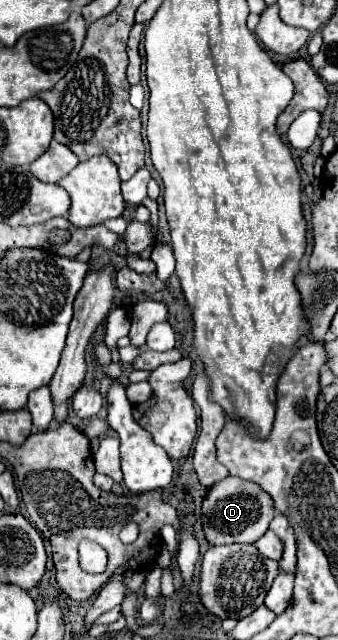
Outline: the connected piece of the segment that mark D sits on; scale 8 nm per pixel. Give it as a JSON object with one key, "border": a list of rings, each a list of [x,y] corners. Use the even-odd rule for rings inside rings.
{"border":[[[225,477],[215,483],[201,507],[201,521],[205,537],[211,545],[229,545],[229,543],[255,543],[269,529],[271,519],[275,517],[275,505],[269,493],[253,481],[239,477]]]}

